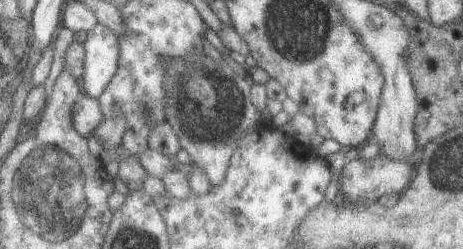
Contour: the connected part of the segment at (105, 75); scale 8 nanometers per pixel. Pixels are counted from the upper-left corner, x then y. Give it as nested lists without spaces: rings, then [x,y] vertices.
[[[96,23],[82,43],[84,72],[79,80],[81,94],[98,99],[118,70],[118,35],[108,26]]]

